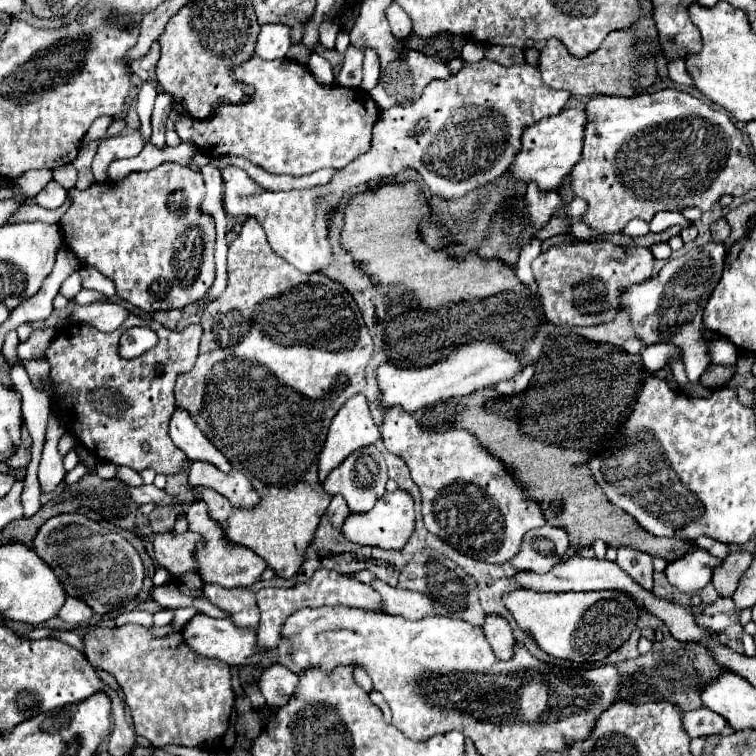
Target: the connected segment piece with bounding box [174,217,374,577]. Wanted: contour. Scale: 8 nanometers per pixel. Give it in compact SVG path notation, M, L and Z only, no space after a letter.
M248 217L242 223L242 231L240 231L238 239L230 243L230 247L228 247L228 287L216 301L212 301L204 309L200 323L202 323L202 329L204 329L202 339L200 339L200 355L198 355L196 365L188 373L178 375L178 379L176 379L176 385L174 385L176 405L182 407L182 409L188 409L192 419L204 431L204 435L222 451L222 455L226 455L228 461L232 461L232 467L242 471L250 479L252 487L256 487L256 491L260 495L260 503L256 507L242 509L242 507L232 507L224 496L213 489L190 487L190 491L194 495L200 495L200 499L208 505L210 515L222 525L222 529L224 529L224 533L230 541L252 549L256 555L260 555L270 565L270 569L276 571L276 575L292 577L292 575L298 573L300 563L302 563L302 553L308 547L308 543L312 541L316 525L318 525L320 517L324 515L324 511L330 503L330 495L322 489L322 483L318 479L318 471L316 471L318 455L324 447L328 425L330 425L332 417L336 415L336 411L344 405L346 399L350 399L352 395L364 391L366 367L368 367L368 361L370 361L370 355L372 355L372 349L374 349L372 337L370 337L370 333L368 333L368 329L362 321L362 315L358 311L358 305L356 305L354 297L344 289L344 285L330 279L330 277L326 277L326 275L322 275L322 273L312 273L312 275L300 273L296 267L288 265L284 259L274 255L268 241L266 241L264 229L260 227L260 223L254 217Z

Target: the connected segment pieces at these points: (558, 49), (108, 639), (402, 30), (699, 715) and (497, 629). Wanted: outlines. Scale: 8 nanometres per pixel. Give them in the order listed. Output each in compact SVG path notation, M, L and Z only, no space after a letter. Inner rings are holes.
M612 31L598 51L592 55L586 55L584 59L576 59L574 55L568 55L568 49L560 39L548 39L544 49L540 51L538 69L542 73L542 81L550 89L566 89L572 95L634 95L636 91L652 85L656 81L656 69L654 61L642 63L642 55L652 57L654 51L642 53L634 51L636 37L628 31ZM632 65L640 65L640 71L634 73Z
M124 625L124 627L96 627L96 629L90 629L84 637L84 655L86 659L94 665L94 667L100 667L104 671L108 671L110 675L116 677L118 685L122 687L124 691L124 697L126 697L126 705L130 707L132 711L132 719L134 719L134 731L136 735L140 737L146 737L154 747L164 747L164 745L182 745L182 747L224 747L224 745L234 745L234 727L230 725L230 717L234 715L234 695L232 695L232 689L230 689L230 667L222 661L216 661L216 659L196 659L186 647L180 645L180 635L174 633L174 635L168 635L168 637L152 637L150 631L146 627L140 627L140 625Z
M392 3L386 11L386 19L390 23L390 29L392 33L398 37L398 39L406 39L410 33L412 33L412 21L410 17L404 13L404 9L396 3Z
M706 707L684 713L684 729L690 737L718 735L724 727L726 727L726 719Z
M486 615L484 621L484 635L490 643L490 647L494 649L494 653L500 659L510 659L512 657L512 643L514 643L514 635L512 629L508 625L508 621L500 615Z

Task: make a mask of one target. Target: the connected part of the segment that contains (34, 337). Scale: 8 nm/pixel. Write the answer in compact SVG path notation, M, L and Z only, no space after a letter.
M44 327L44 329L34 329L30 333L30 337L18 345L18 355L20 359L44 359L46 357L46 349L52 343L52 339L56 337L56 329L54 327Z

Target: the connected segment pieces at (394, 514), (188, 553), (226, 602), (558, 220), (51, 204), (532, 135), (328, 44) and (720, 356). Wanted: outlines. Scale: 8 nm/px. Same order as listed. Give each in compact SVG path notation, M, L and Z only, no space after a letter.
M392 491L384 493L372 511L366 513L350 513L348 519L344 519L340 533L358 545L376 545L382 549L402 549L404 543L408 541L410 533L414 529L414 501L406 491Z
M174 531L158 533L154 537L154 559L172 579L180 579L188 571L198 573L196 547L200 547L200 535L192 535L192 531L182 535L176 535Z
M212 583L202 585L204 597L228 613L232 623L240 629L256 629L260 623L260 609L256 603L256 593L248 587L222 589Z
M552 217L548 223L546 223L546 227L542 227L542 230L536 233L536 239L540 239L540 241L544 241L544 239L548 239L548 237L552 237L552 235L558 235L558 233L566 233L566 223L564 223L564 219L562 217Z
M54 179L44 187L44 191L36 195L36 203L44 209L58 209L64 205L64 201L66 201L66 189Z
M564 109L558 115L542 119L540 123L526 127L522 135L522 149L512 163L512 173L516 179L536 181L544 191L556 191L570 169L580 161L584 145L584 127L588 123L584 109Z
M324 19L320 25L320 43L326 49L332 49L336 35L338 35L338 25L332 19Z
M710 339L708 341L708 355L710 355L712 363L732 367L732 365L736 365L738 351L736 351L736 345L728 339Z

